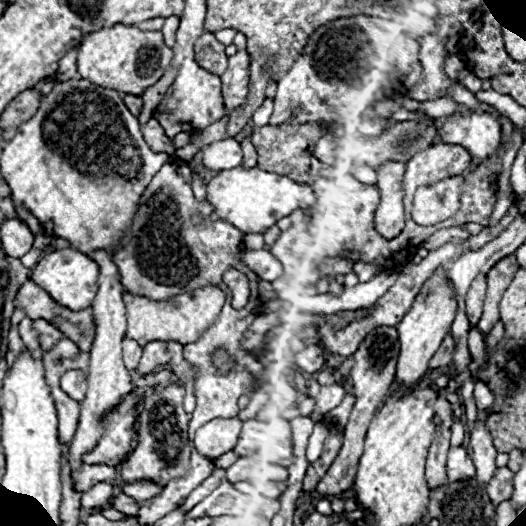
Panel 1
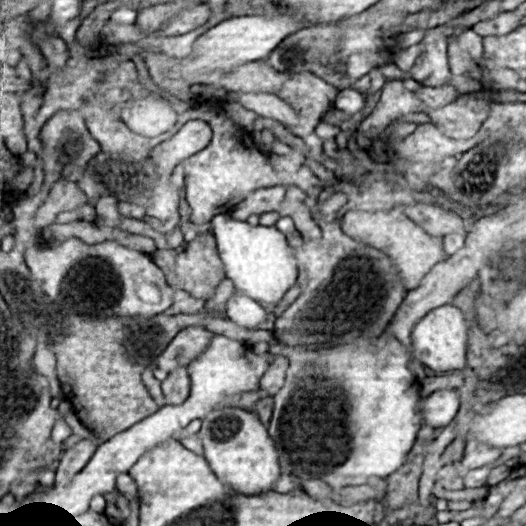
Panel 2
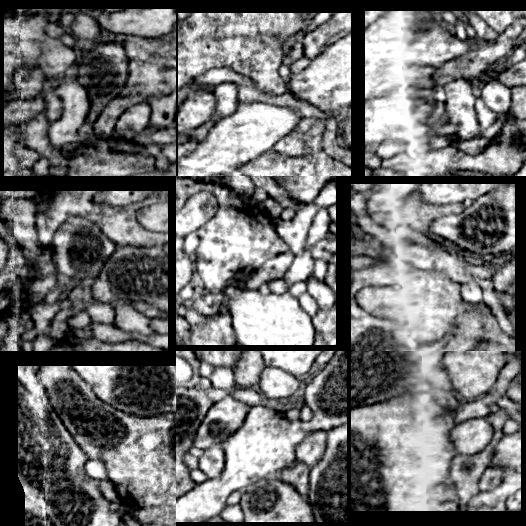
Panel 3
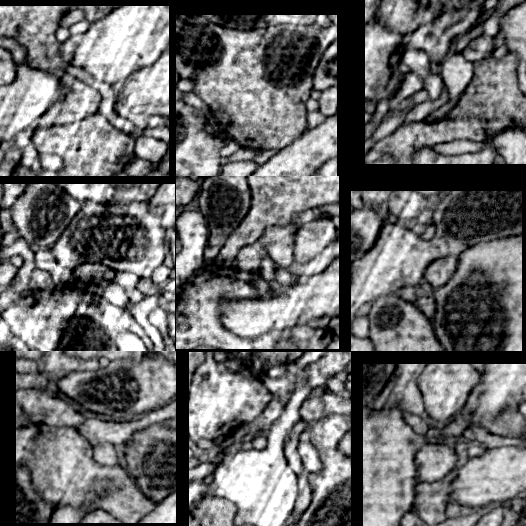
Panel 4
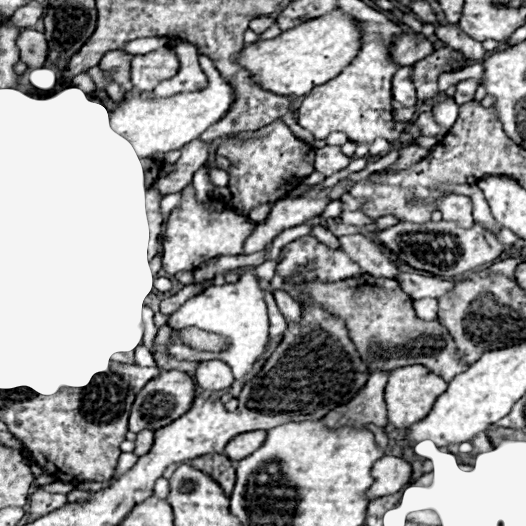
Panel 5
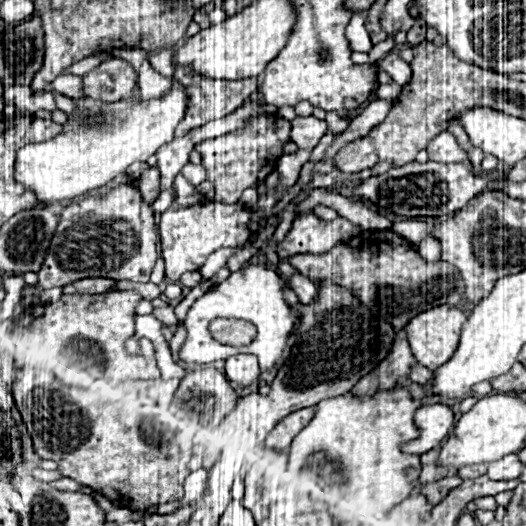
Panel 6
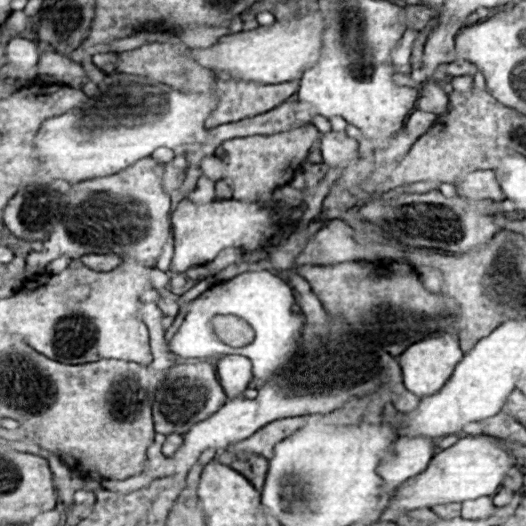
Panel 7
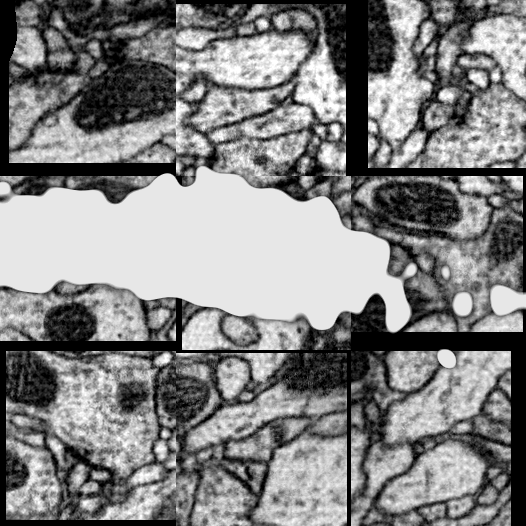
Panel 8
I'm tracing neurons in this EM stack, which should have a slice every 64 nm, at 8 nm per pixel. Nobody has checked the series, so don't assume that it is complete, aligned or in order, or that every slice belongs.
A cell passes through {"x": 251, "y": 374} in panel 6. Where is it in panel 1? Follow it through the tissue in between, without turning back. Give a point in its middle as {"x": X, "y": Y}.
{"x": 223, "y": 153}

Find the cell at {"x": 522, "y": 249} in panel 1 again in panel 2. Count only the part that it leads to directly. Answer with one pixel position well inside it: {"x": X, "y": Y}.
{"x": 122, "y": 17}

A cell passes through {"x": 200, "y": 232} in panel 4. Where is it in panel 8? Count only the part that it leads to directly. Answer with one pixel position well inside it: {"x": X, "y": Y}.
{"x": 28, "y": 46}

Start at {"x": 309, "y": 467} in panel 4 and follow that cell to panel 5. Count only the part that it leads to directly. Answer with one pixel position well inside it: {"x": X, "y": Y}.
{"x": 290, "y": 309}

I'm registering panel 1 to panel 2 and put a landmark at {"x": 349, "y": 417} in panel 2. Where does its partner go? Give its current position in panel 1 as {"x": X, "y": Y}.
{"x": 71, "y": 159}

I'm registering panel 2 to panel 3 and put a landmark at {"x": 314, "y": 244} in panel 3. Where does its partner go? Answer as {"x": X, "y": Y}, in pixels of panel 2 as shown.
{"x": 305, "y": 180}

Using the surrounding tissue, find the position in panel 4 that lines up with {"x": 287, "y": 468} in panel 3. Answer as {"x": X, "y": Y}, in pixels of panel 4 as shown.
{"x": 414, "y": 286}

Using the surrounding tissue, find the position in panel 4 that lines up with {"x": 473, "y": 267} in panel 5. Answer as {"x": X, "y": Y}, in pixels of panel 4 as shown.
{"x": 148, "y": 409}

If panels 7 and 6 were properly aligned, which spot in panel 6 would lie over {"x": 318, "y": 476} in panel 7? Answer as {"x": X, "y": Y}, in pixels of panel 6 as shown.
{"x": 342, "y": 462}

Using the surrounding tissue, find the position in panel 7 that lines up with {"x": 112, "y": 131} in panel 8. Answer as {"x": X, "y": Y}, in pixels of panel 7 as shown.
{"x": 103, "y": 144}

